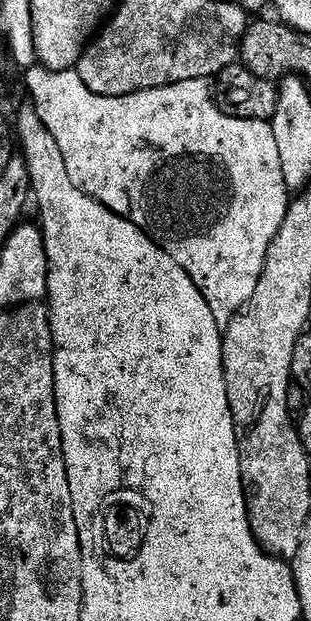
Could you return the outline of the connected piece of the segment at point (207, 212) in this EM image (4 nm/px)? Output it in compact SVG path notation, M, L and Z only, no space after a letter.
M38 63L34 68L25 70L26 89L38 100L36 112L48 131L60 143L60 155L64 155L64 167L68 167L68 179L84 195L96 199L104 207L108 207L116 215L128 219L136 227L146 230L146 234L154 240L200 287L204 299L208 299L208 307L212 307L212 315L216 315L216 323L227 326L230 318L242 311L242 308L252 299L252 291L256 291L256 283L260 283L260 275L264 271L264 263L268 255L268 247L272 247L272 239L276 239L276 231L280 231L280 223L284 223L284 215L288 211L292 200L292 191L284 183L284 171L280 168L280 147L276 143L276 135L272 131L270 122L240 119L223 111L217 103L215 90L211 82L205 77L188 79L184 83L172 83L164 87L156 87L148 91L140 91L123 97L105 97L96 95L84 85L84 79L74 69L56 71L47 69Z

